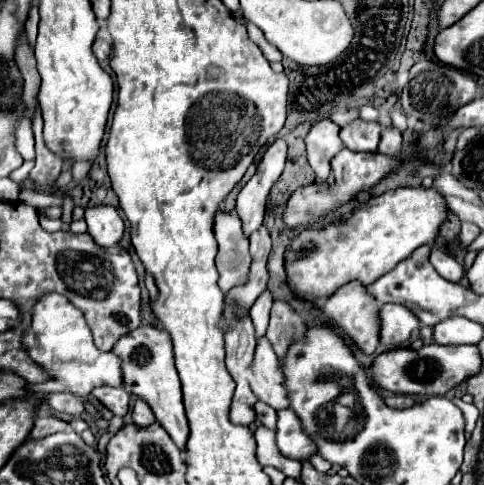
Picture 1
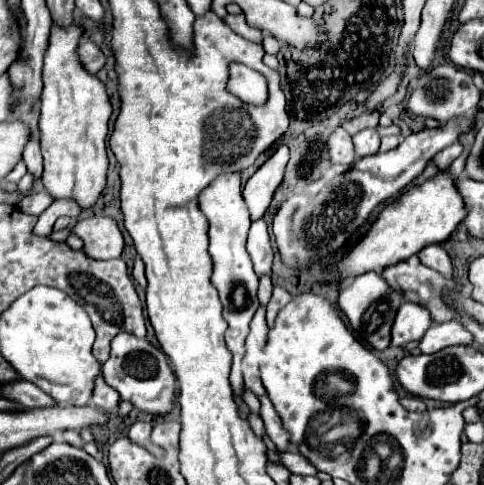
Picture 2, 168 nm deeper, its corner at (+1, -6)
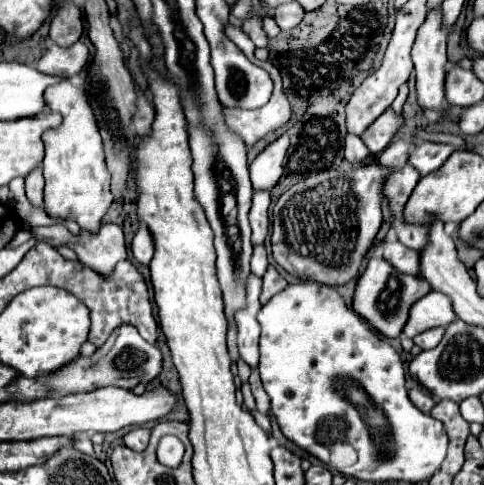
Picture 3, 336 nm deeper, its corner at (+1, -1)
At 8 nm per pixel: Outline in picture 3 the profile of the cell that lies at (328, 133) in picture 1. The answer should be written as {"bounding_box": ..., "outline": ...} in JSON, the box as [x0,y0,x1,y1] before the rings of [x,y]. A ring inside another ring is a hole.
{"bounding_box":[345,135,371,163],"outline":[[[347,135],[347,139],[345,139],[345,159],[349,163],[361,163],[369,155],[371,155],[369,149],[365,147],[365,143],[357,135]]]}

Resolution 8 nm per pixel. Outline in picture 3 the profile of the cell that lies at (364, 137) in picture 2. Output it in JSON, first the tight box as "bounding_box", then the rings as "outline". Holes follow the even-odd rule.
{"bounding_box":[363,109,405,155],"outline":[[[387,109],[381,117],[377,117],[377,121],[363,133],[363,143],[369,147],[369,151],[373,155],[381,153],[389,143],[391,139],[395,137],[395,133],[401,129],[401,125],[405,123],[403,115],[395,113],[393,109]]]}

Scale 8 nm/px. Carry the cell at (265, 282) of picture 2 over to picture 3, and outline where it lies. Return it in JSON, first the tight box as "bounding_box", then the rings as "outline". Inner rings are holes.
{"bounding_box":[251,245,269,277],"outline":[[[253,245],[251,271],[253,271],[257,277],[263,277],[263,273],[265,273],[267,265],[269,265],[269,261],[267,261],[267,253],[265,253],[265,247],[263,247],[263,245]]]}

